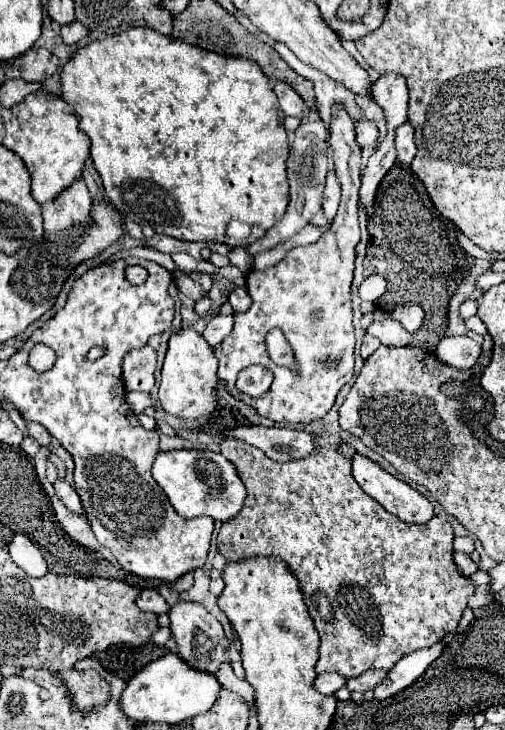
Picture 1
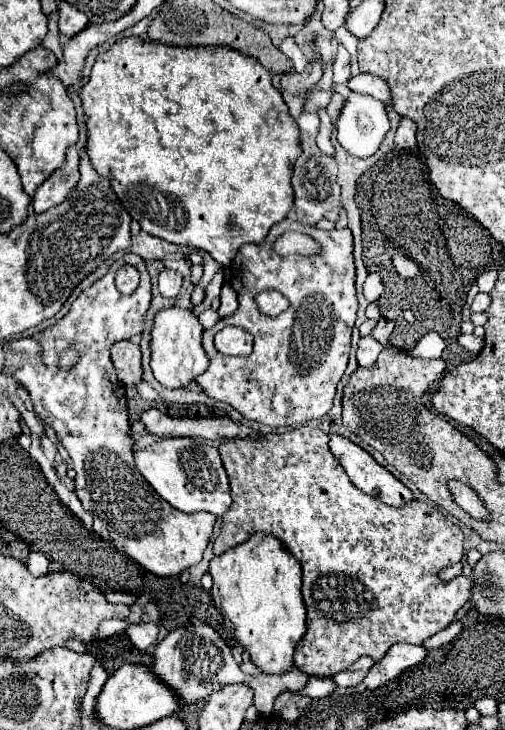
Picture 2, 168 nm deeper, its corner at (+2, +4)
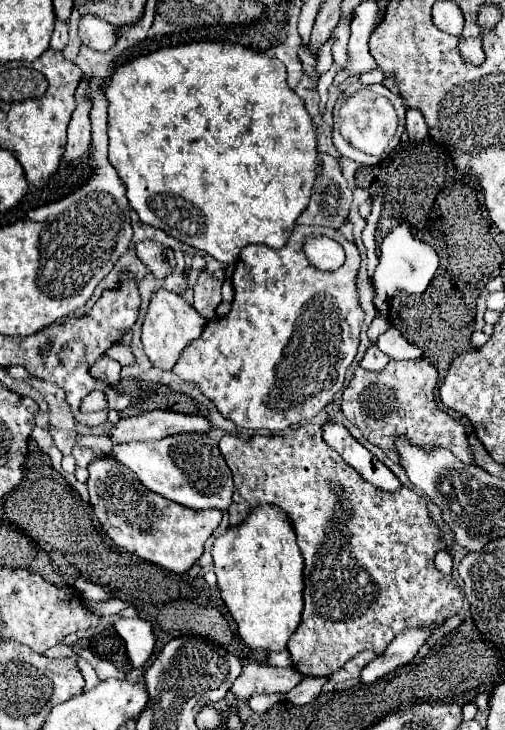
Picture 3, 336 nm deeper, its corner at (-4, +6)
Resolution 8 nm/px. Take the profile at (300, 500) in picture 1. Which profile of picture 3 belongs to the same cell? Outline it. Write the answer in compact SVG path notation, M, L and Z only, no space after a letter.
M304 424L304 426L298 426L296 430L290 430L288 434L252 436L248 440L242 440L238 436L224 436L220 440L220 452L226 458L226 464L230 466L232 474L234 474L234 496L232 496L232 504L228 508L230 524L240 524L246 518L246 514L250 512L250 508L254 508L258 504L276 504L290 516L292 526L296 530L298 546L300 546L300 552L304 556L304 584L306 584L306 588L304 588L302 620L300 620L300 626L294 630L294 634L288 640L288 652L292 656L294 668L298 672L302 672L304 676L332 676L346 660L354 658L358 652L372 650L374 654L382 654L386 650L386 646L392 642L392 638L396 634L400 634L402 630L416 628L416 626L436 626L436 628L440 628L450 616L454 616L462 608L458 582L450 576L444 576L442 572L438 572L434 568L434 556L436 556L438 550L446 548L446 544L440 538L438 526L428 518L426 500L406 486L400 488L398 492L386 492L386 490L380 490L380 488L372 488L372 484L362 480L362 476L358 472L354 472L354 468L350 468L350 464L346 464L342 460L342 456L338 456L338 452L334 452L334 448L330 448L324 442L322 430L320 430L318 424Z

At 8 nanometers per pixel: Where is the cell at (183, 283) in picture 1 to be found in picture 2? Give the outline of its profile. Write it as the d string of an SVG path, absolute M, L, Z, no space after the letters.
M162 270L160 272L160 278L158 278L158 282L160 282L160 292L166 296L166 298L174 298L174 296L178 296L178 292L180 292L180 288L182 288L182 274L180 272L176 272L176 270Z

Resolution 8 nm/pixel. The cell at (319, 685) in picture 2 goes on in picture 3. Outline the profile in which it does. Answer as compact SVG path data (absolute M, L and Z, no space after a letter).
M274 693L271 695L253 695L249 698L248 704L256 713L268 711L274 704L286 700L285 693Z

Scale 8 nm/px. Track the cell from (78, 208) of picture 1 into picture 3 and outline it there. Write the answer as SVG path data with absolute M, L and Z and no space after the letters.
M82 78L78 88L76 88L76 108L72 112L70 124L68 124L68 144L64 152L64 160L78 160L82 154L86 154L88 144L90 144L90 110L92 110L92 100L90 100L90 78Z

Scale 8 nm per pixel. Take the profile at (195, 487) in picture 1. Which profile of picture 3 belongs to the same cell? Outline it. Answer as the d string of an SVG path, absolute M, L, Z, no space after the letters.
M206 432L194 434L174 434L154 442L128 442L116 444L110 454L110 460L130 468L144 488L178 502L182 506L202 510L218 508L226 510L232 504L232 472L224 462L218 442Z

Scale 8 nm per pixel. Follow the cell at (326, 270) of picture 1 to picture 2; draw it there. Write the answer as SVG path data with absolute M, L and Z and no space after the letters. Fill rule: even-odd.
M282 220L272 230L268 232L264 242L250 242L244 244L232 264L230 264L230 284L238 292L238 302L240 308L228 316L222 318L214 328L204 330L204 340L202 346L210 358L210 366L204 374L196 378L196 382L202 386L202 390L220 402L226 402L240 410L248 420L268 424L268 426L294 426L302 424L308 420L322 418L330 408L332 400L336 394L336 386L348 366L348 356L350 356L350 334L352 326L356 320L356 310L358 310L358 300L356 300L356 288L354 288L354 258L352 258L352 232L350 228L334 228L334 230L319 230L310 225L302 226L292 220ZM294 230L294 232L305 232L312 236L320 244L320 252L312 256L302 256L302 254L292 254L292 256L278 256L270 250L270 244L282 236L284 232ZM262 290L278 290L282 292L288 300L290 306L286 312L282 312L276 318L260 314L260 310L254 304L254 296ZM224 326L240 326L246 332L254 336L254 350L250 356L226 356L220 354L214 348L214 336L218 330Z

